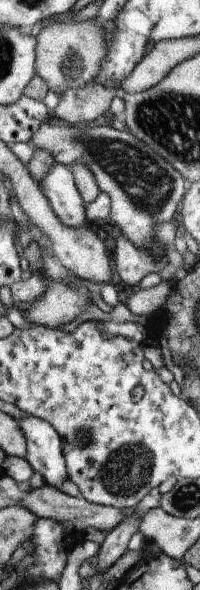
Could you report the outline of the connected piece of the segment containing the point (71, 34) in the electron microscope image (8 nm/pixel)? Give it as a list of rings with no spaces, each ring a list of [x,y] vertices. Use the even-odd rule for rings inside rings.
[[[99,17],[83,23],[57,23],[51,27],[47,25],[37,35],[37,39],[37,75],[49,83],[53,93],[63,95],[69,89],[85,89],[93,83],[99,83],[103,63],[109,55],[109,35]]]

